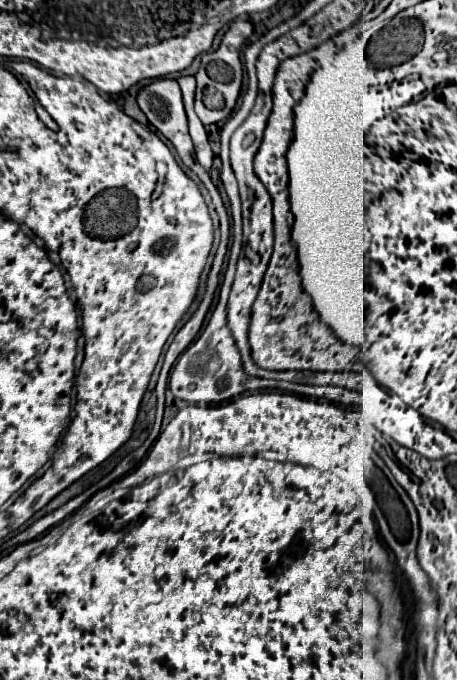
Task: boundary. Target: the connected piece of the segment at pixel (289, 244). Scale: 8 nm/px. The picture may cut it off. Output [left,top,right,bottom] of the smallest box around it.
[249,233,361,371]

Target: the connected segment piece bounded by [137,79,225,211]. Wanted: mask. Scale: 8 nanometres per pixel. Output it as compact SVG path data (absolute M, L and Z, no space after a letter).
M155 79L153 83L145 85L145 87L137 93L137 103L139 103L141 111L147 115L149 123L155 125L157 131L161 131L161 133L175 145L175 149L177 149L181 161L183 161L189 169L193 169L193 171L199 175L199 179L205 183L205 187L207 187L207 191L209 191L209 195L211 195L211 199L213 199L213 203L215 203L215 209L217 209L217 211L225 211L223 199L221 199L217 187L213 185L209 171L203 171L203 167L199 167L197 159L195 159L195 149L193 149L191 137L189 137L189 133L187 133L187 117L185 117L185 109L183 109L181 91L179 91L177 81L175 81L175 79Z

